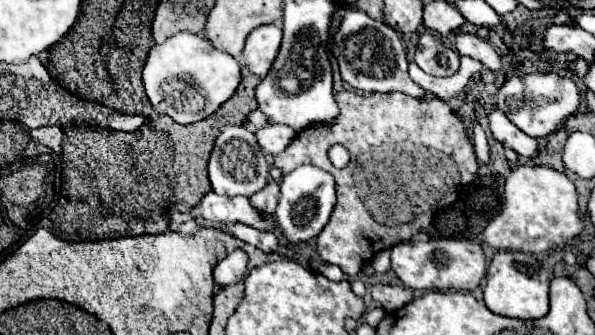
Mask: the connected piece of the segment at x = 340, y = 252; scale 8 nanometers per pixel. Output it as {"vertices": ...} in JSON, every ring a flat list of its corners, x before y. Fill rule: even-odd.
{"vertices":[[347,90,347,92,339,92,335,100,341,108,341,114,335,120,335,124,303,130,287,146,287,150,275,156,273,164,283,172,283,176,301,164,313,164,319,166,321,170,327,170,335,178,337,204,327,222,327,228,317,238,317,254,321,256,323,262,339,266,347,276,355,276,361,272,361,266,369,262,377,252,387,250,399,242,407,242,411,236,429,228,435,210,455,202,459,188,467,186,475,178,477,158,473,146,467,144,468,123,439,98,435,98,433,102,421,102,403,92,361,96,357,92],[333,144,345,146,351,156,351,162,341,170,335,168,327,156]]}

